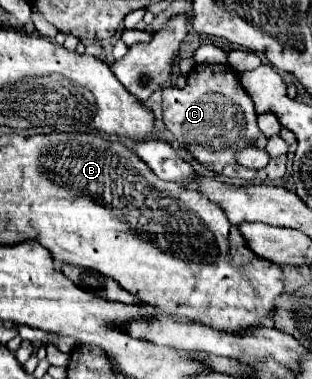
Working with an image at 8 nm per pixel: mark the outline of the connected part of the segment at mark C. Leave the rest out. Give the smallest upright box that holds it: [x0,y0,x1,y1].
[162,64,286,182]

